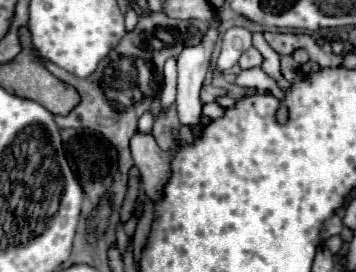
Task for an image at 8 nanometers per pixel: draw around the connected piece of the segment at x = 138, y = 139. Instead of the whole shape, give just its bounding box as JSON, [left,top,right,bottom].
[131,132,175,202]

